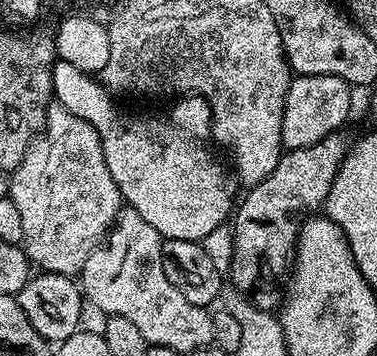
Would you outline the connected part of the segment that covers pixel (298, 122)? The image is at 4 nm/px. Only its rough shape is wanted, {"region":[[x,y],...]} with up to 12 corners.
{"region":[[298,74],[283,108],[281,145],[338,133],[353,94],[335,75]]}

